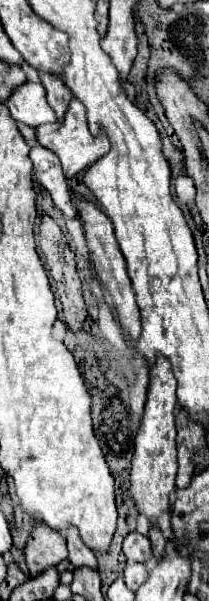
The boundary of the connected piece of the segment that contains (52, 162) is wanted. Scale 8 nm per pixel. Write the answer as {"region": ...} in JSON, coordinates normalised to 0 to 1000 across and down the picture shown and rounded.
{"region":[[[163,241],[144,248],[144,265],[163,275],[172,301],[239,321],[258,341],[306,354],[306,361],[325,361],[325,364],[373,361],[373,351],[344,338],[344,318],[335,318],[325,298],[297,288],[278,261],[249,251],[230,251],[191,241]]]}

